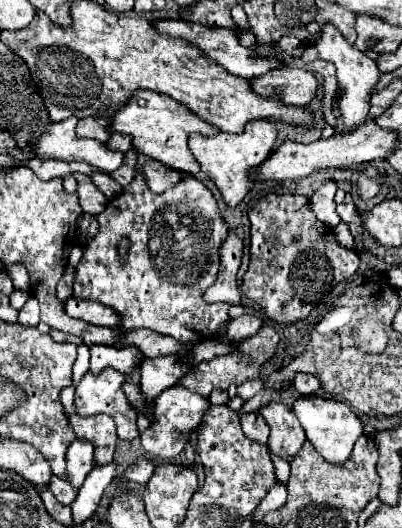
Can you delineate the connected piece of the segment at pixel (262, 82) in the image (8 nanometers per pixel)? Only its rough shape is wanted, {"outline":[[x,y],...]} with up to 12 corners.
{"outline":[[279,68],[251,80],[261,96],[305,106],[317,96],[317,76]]}

